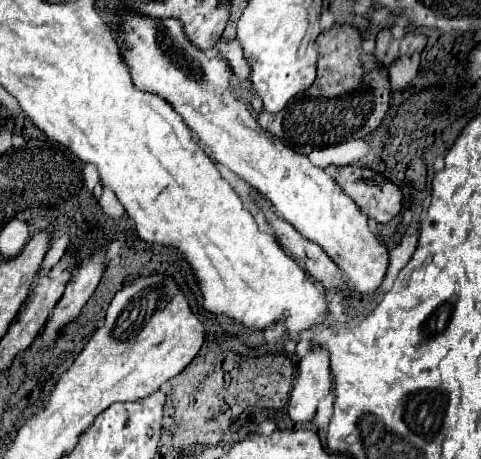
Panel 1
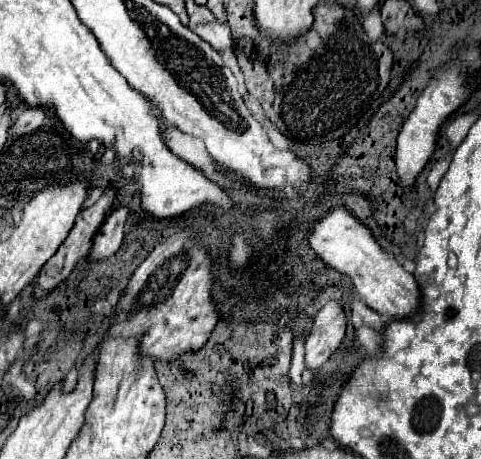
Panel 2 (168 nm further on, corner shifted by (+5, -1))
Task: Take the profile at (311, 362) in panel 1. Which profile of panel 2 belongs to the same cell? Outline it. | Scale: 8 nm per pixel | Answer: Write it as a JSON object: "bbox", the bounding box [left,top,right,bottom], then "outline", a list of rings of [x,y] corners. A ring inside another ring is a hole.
{"bbox":[306,300,346,370],"outline":[[[330,300],[314,318],[306,338],[306,368],[318,370],[340,346],[346,334],[346,314],[340,300]]]}

